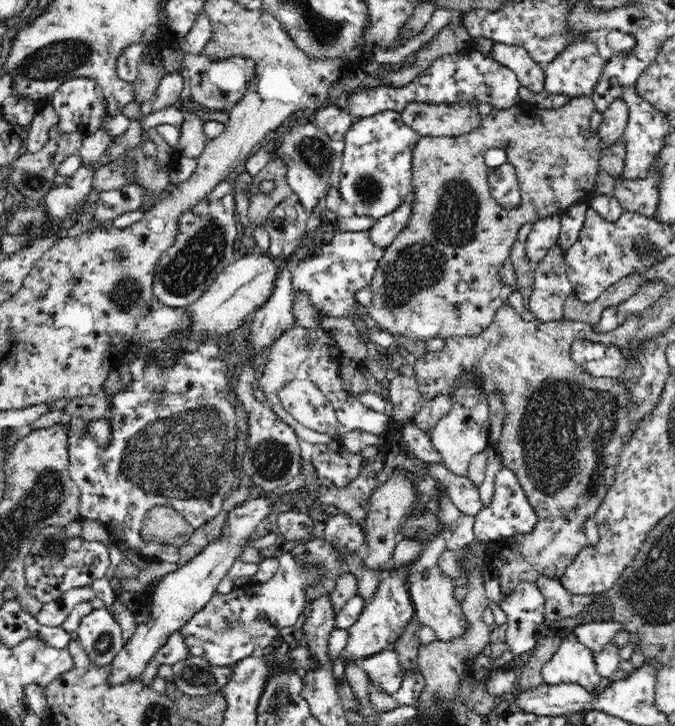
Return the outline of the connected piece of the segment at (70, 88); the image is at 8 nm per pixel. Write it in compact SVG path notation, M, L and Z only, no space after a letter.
M73 78L55 90L50 104L58 115L58 132L78 132L85 137L101 125L106 101L103 90L91 78Z

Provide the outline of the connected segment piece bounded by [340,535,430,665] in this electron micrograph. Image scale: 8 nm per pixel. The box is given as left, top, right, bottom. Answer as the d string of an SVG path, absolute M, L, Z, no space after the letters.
M414 535L398 537L393 552L394 567L389 570L389 573L383 575L376 594L370 601L366 601L364 610L361 611L357 621L348 628L348 643L340 654L344 665L350 665L351 662L364 662L366 658L383 653L390 644L395 644L403 637L404 629L410 625L411 618L415 616L414 601L412 601L409 591L408 576L412 574L411 566L413 562L417 561L421 552L428 546L430 544L426 539L420 539L420 537L414 537Z

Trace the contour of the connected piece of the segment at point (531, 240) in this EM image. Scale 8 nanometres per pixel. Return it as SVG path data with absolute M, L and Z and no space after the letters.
M552 214L533 224L532 231L525 242L527 257L533 264L539 264L547 256L548 250L558 244L561 222L559 215Z

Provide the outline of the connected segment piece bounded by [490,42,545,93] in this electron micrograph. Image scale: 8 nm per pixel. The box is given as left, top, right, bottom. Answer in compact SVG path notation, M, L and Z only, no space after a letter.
M495 42L490 52L496 62L507 66L528 92L537 93L545 89L543 64L537 63L522 47Z

